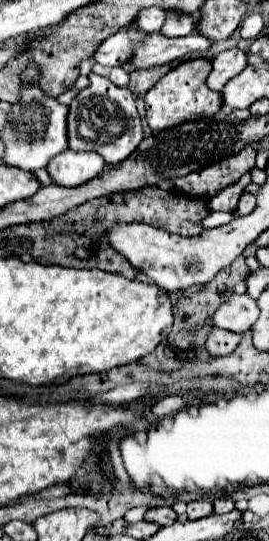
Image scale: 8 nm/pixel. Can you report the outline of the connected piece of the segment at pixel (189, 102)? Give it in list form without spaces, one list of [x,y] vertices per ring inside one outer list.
[[[198,57],[180,63],[178,67],[170,69],[158,83],[146,93],[146,121],[150,129],[164,131],[182,123],[182,119],[198,119],[202,115],[214,115],[220,111],[222,93],[210,91],[206,87],[206,75],[210,73],[210,59]]]

